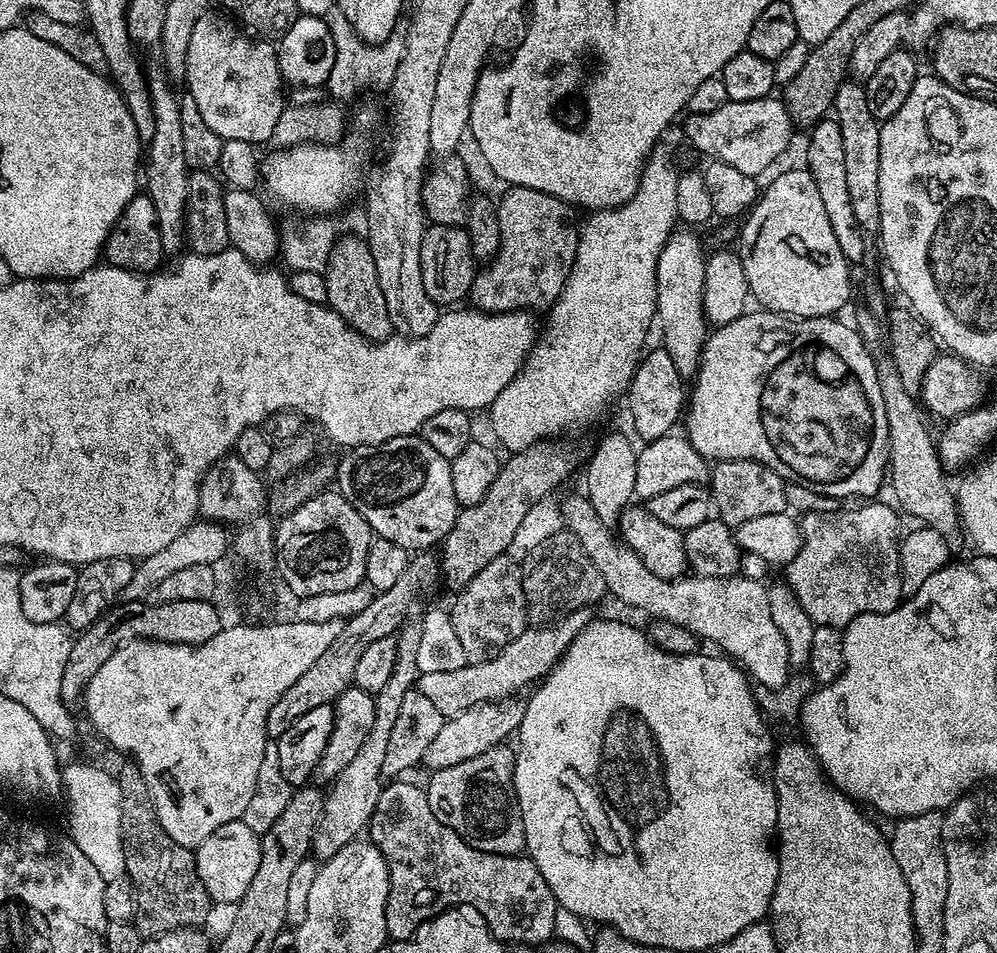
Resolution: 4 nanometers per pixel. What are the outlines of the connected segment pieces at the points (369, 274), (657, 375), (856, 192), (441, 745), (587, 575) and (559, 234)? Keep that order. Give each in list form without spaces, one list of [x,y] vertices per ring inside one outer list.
[[[356,234],[341,235],[329,250],[328,265],[322,273],[322,279],[324,279],[324,292],[328,295],[326,297],[328,307],[333,308],[359,336],[375,342],[386,340],[393,335],[390,310],[386,310],[386,298],[378,282],[378,270],[374,266],[374,258],[368,248],[367,239]]]
[[[662,346],[656,348],[652,351],[649,349],[641,357],[626,394],[634,430],[644,442],[669,435],[675,429],[673,426],[679,416],[681,419],[686,404],[684,377],[678,374],[678,368],[669,352]]]
[[[863,83],[841,84],[836,92],[834,118],[842,130],[842,151],[846,154],[846,187],[850,193],[850,207],[854,210],[854,218],[860,223],[861,233],[879,233],[882,206],[878,202],[878,170],[882,162],[880,153],[882,124],[870,110],[870,102],[866,98]]]
[[[509,698],[506,700],[502,700],[499,702],[489,702],[486,704],[479,704],[478,706],[470,706],[470,710],[462,710],[462,714],[458,714],[457,716],[447,717],[444,721],[444,725],[442,726],[442,730],[438,730],[438,735],[435,736],[434,742],[430,742],[430,746],[426,746],[426,754],[424,755],[424,759],[422,761],[423,767],[428,767],[428,770],[435,770],[438,768],[445,768],[446,766],[456,766],[458,762],[466,762],[466,758],[474,758],[477,754],[486,754],[486,750],[490,750],[491,748],[497,748],[499,744],[505,743],[509,738],[508,735],[515,733],[517,729],[519,729],[520,723],[522,722],[522,718],[524,717],[524,704],[516,698]]]
[[[567,530],[554,534],[554,538],[546,538],[546,542],[542,542],[542,546],[523,561],[522,567],[528,618],[536,626],[555,625],[557,620],[566,618],[566,614],[593,606],[600,599],[605,599],[608,590],[594,562],[586,558],[586,550],[582,550],[575,536]]]
[[[515,186],[507,191],[496,204],[498,230],[502,230],[498,254],[477,271],[471,303],[482,312],[551,309],[576,264],[580,241],[578,220],[572,217],[573,209],[569,205],[550,194]]]

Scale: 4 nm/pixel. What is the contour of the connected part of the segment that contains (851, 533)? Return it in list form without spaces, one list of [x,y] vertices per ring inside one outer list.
[[[864,502],[861,508],[841,507],[839,512],[805,512],[799,521],[800,537],[803,538],[798,554],[786,565],[786,583],[802,602],[802,610],[813,623],[822,627],[847,628],[858,614],[889,612],[902,602],[903,574],[900,565],[902,532],[897,509],[891,503]]]

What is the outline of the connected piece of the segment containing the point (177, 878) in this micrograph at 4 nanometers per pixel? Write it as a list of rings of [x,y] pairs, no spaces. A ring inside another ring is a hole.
[[[135,763],[118,772],[118,791],[122,794],[122,842],[124,843],[124,870],[136,887],[134,923],[145,937],[173,932],[175,928],[194,928],[203,925],[208,911],[214,908],[206,894],[206,886],[196,873],[193,849],[182,846],[162,830],[158,814],[152,805],[150,790]]]

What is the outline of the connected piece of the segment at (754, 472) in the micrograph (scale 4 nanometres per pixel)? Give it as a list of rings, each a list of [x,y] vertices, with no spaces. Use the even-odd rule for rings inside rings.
[[[718,460],[710,468],[710,491],[716,503],[715,515],[729,528],[735,529],[750,518],[763,518],[765,514],[788,512],[786,481],[770,466],[753,460]]]

